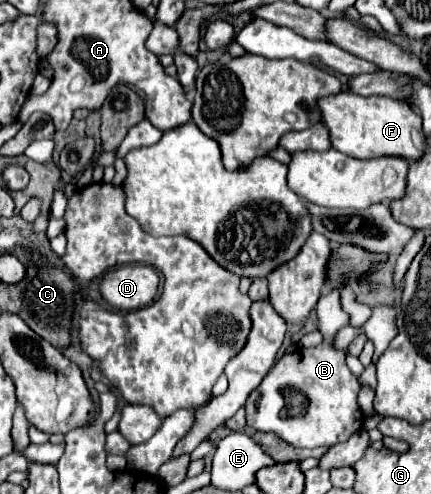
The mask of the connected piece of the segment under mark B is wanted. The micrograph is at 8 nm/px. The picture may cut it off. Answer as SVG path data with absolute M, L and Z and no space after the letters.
M339 291L323 295L315 313L323 341L315 347L297 347L293 353L283 355L245 403L249 427L275 433L289 445L307 449L343 443L363 425L363 415L357 407L359 381L349 367L345 367L347 351L335 347L337 331L349 325L349 315L341 307Z

